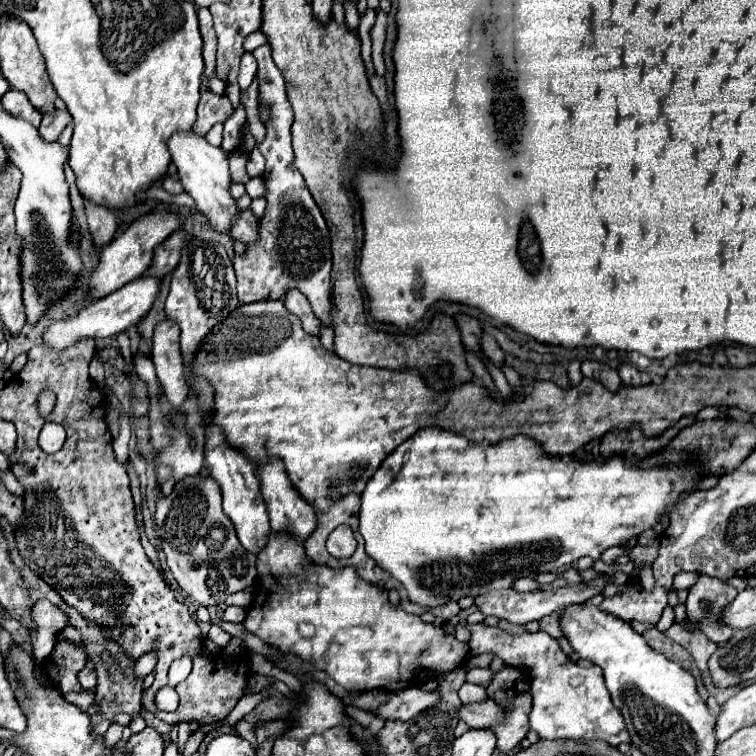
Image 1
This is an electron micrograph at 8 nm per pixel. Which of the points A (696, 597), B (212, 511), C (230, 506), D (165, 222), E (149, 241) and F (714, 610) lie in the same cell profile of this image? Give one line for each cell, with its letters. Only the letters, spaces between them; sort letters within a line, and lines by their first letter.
A F
B
C
D E

